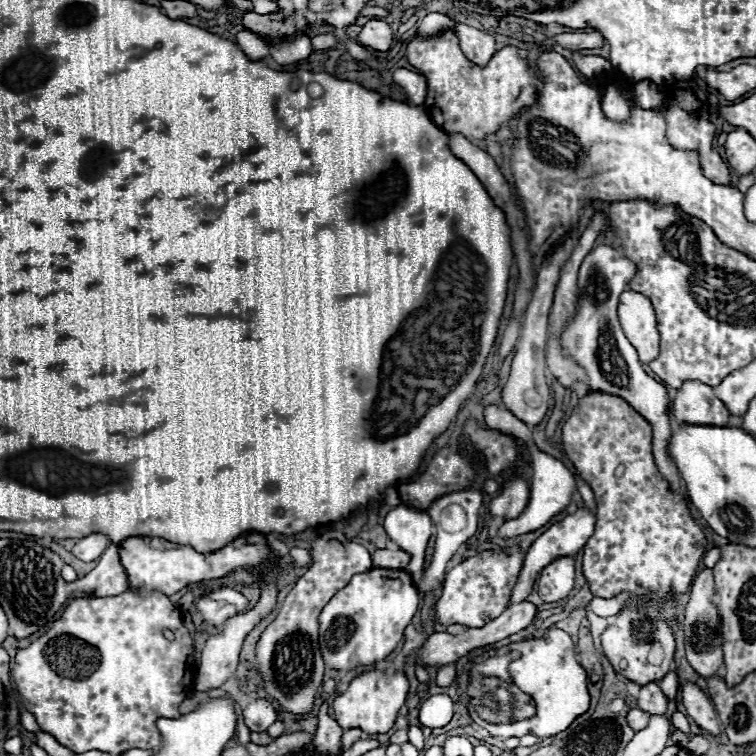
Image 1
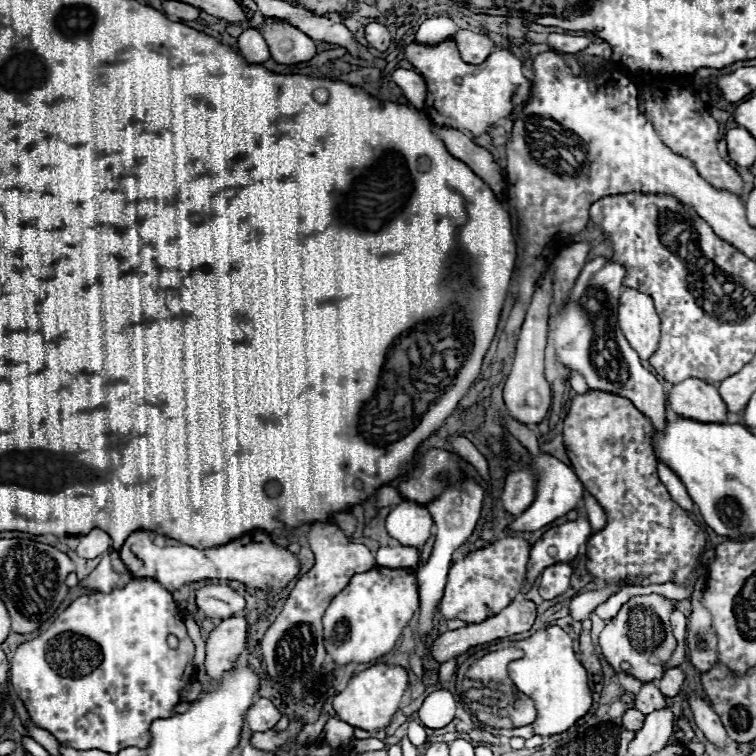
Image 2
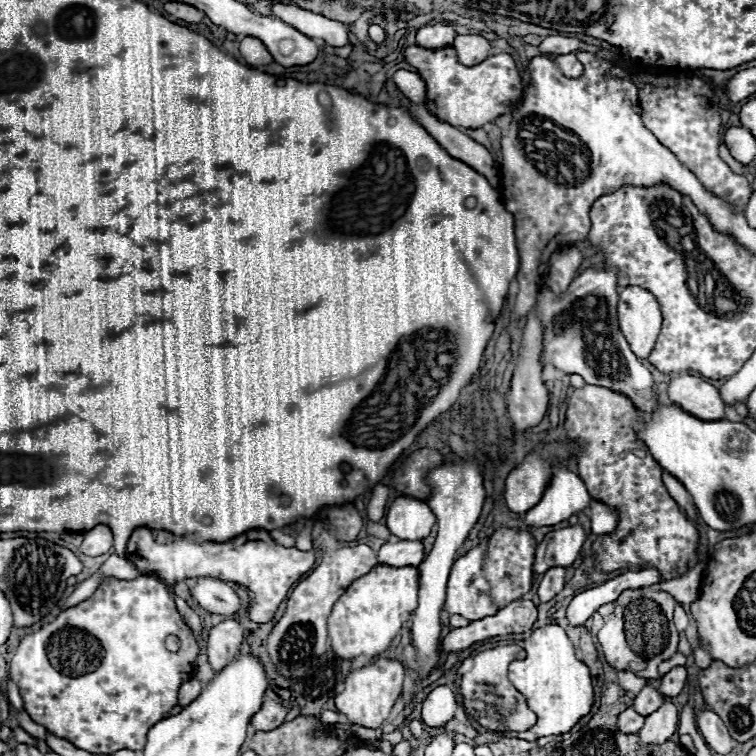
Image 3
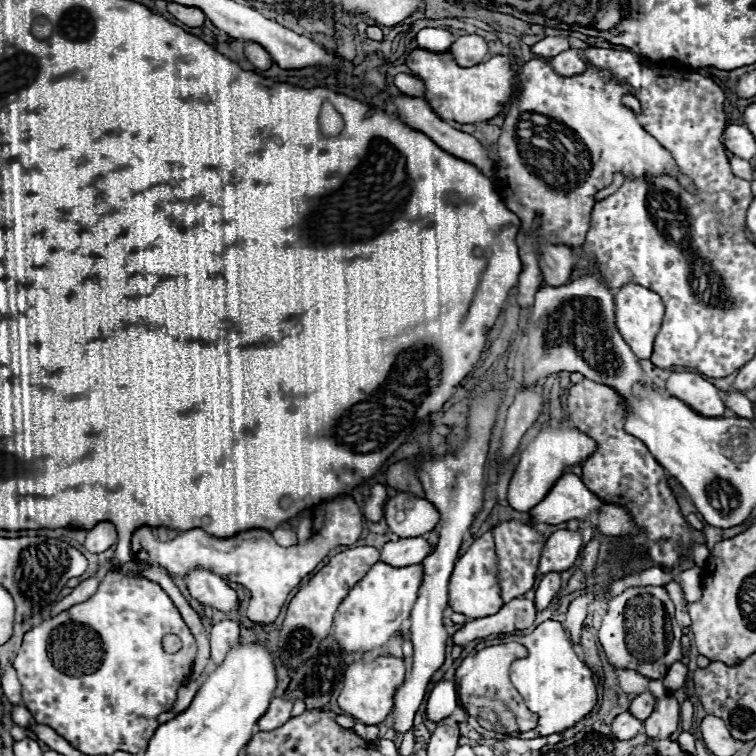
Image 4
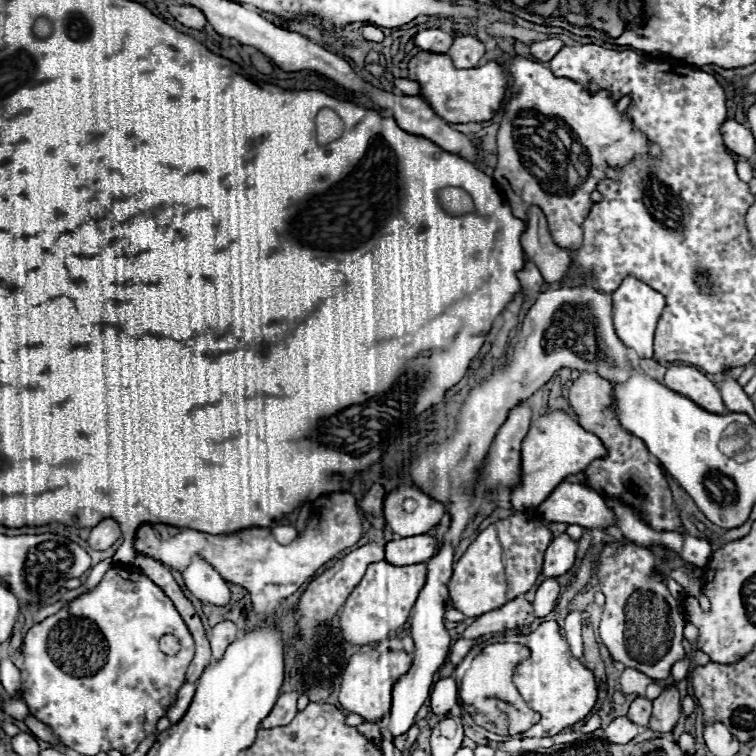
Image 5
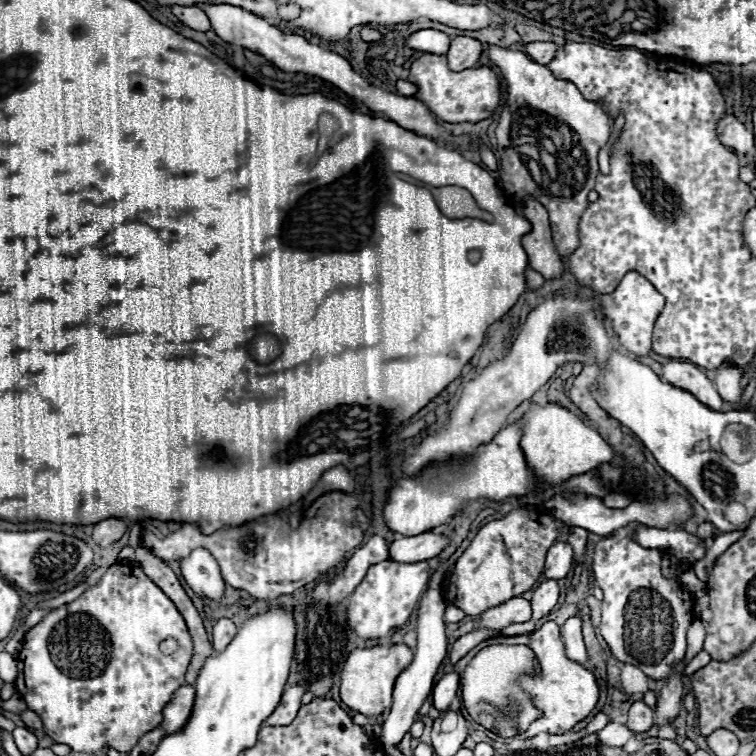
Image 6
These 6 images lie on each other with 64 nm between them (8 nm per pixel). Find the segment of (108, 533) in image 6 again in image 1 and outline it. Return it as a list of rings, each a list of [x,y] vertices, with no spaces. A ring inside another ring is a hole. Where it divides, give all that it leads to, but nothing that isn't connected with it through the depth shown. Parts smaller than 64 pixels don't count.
[[[92,532],[84,538],[80,538],[72,550],[72,554],[84,562],[92,562],[96,558],[100,558],[104,554],[104,550],[108,548],[110,540],[104,536],[104,534],[98,534],[98,532]]]

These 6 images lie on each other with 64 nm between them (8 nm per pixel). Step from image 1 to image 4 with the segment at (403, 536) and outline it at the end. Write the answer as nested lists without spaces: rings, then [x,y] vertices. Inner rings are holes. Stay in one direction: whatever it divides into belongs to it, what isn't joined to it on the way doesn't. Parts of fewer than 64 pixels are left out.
[[[398,492],[386,502],[384,518],[394,534],[402,538],[414,538],[418,534],[430,532],[438,524],[440,514],[436,506],[426,498],[418,498],[410,492]],[[406,502],[412,502],[414,506],[404,508]]]

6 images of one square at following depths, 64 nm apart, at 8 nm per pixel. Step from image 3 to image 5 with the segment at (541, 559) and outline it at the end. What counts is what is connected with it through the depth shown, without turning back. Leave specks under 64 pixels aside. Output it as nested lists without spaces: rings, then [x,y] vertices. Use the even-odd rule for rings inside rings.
[[[568,534],[556,536],[546,550],[542,574],[546,578],[558,578],[558,576],[566,574],[574,566],[576,550],[578,550],[578,542],[570,540]]]

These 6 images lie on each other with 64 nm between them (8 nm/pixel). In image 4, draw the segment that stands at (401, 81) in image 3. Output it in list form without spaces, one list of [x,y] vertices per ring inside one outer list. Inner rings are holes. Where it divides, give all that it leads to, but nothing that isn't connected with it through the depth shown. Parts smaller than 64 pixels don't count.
[[[396,74],[394,76],[394,84],[406,96],[412,96],[412,98],[422,98],[424,96],[424,84],[422,84],[422,80],[418,80],[418,78],[410,76],[410,74]]]

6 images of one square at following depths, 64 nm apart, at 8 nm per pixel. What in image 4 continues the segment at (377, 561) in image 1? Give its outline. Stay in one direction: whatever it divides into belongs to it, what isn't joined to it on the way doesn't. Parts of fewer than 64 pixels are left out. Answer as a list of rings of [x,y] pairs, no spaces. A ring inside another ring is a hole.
[[[400,538],[396,542],[386,542],[382,548],[382,562],[402,568],[402,566],[412,566],[420,564],[428,554],[432,552],[432,546],[428,544],[426,538]]]

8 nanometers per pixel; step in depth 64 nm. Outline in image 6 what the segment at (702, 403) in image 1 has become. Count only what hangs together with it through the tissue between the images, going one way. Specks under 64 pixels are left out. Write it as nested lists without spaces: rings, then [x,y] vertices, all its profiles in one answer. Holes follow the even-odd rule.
[[[668,360],[662,364],[662,378],[674,386],[682,386],[682,390],[690,390],[690,394],[694,394],[700,402],[706,402],[712,410],[722,410],[724,400],[716,392],[716,386],[694,364]]]

